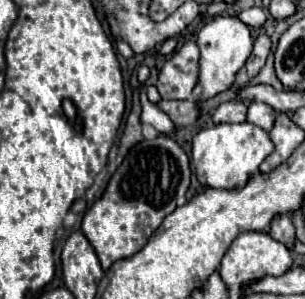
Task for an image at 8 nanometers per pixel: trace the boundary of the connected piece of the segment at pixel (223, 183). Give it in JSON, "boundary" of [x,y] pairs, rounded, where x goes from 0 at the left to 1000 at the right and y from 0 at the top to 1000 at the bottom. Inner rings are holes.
{"boundary":[[[816,408],[790,415],[705,415],[659,435],[633,462],[633,548],[652,569],[652,609],[679,629],[784,635],[797,629],[849,569],[856,542],[895,508],[895,475],[882,448]]]}

